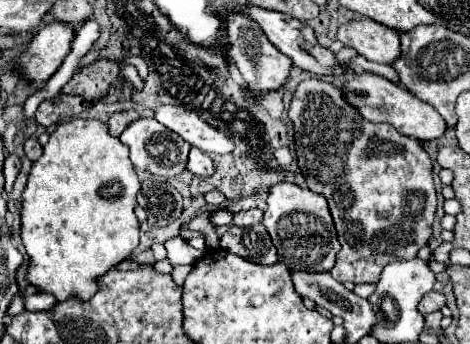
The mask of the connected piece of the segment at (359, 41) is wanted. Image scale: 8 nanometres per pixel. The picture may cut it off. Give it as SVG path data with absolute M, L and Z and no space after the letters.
M371 18L341 24L337 40L345 44L345 36L349 36L349 46L371 62L391 64L399 56L399 32L385 28Z

